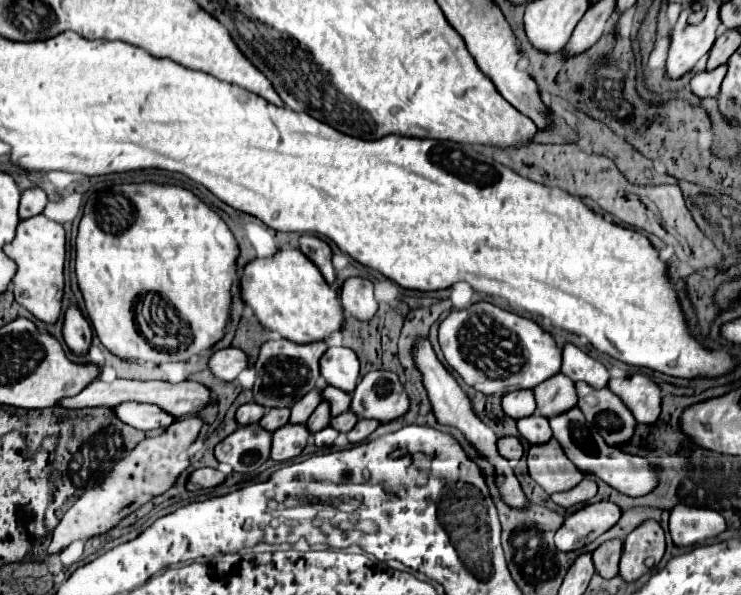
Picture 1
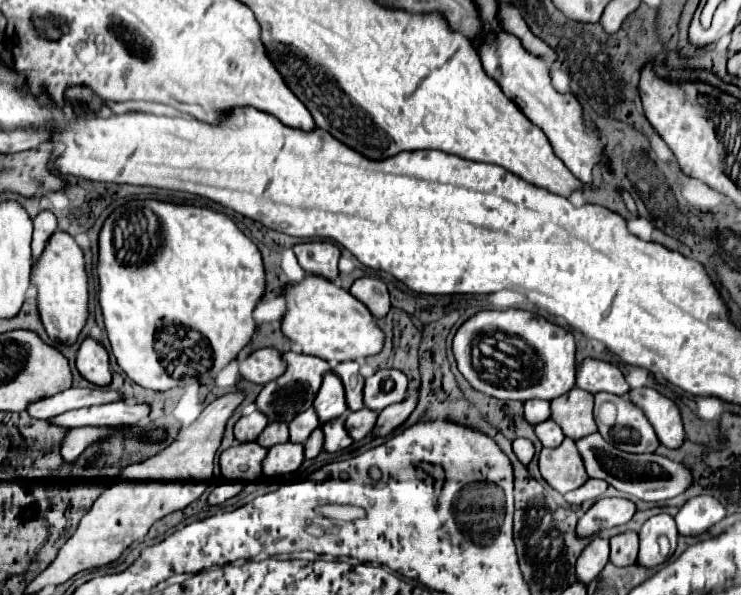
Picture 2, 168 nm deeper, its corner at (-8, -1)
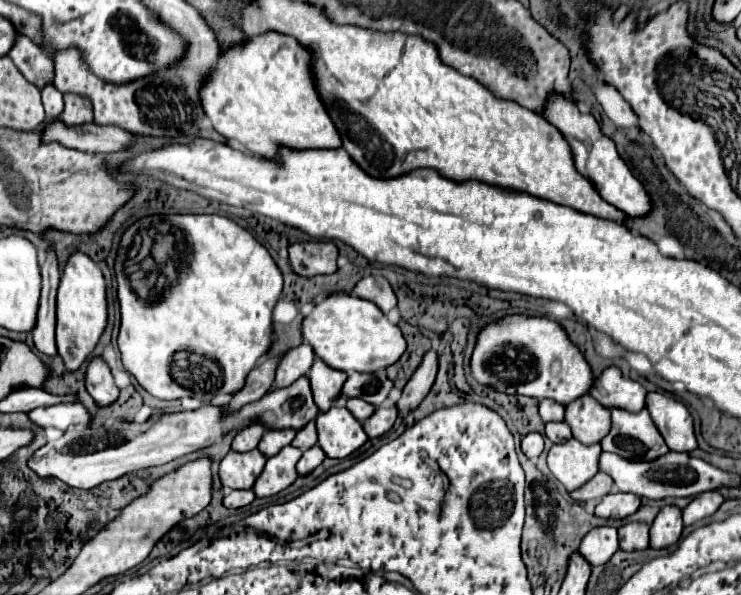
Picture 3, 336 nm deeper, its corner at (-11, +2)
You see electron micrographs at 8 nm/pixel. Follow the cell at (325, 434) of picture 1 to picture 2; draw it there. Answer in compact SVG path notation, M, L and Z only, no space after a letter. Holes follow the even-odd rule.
M339 417L339 419L333 419L333 421L327 421L323 423L323 433L325 433L325 451L341 451L345 447L349 447L353 443L353 439L349 437L345 425L345 421Z

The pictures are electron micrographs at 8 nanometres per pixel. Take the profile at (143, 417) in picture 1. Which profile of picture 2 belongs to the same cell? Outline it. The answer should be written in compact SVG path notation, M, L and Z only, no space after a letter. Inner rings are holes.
M107 403L99 407L89 407L81 411L67 411L63 415L57 415L51 419L55 425L63 427L83 427L83 425L95 425L95 427L121 427L121 425L137 425L141 419L147 419L151 413L151 407L145 403Z

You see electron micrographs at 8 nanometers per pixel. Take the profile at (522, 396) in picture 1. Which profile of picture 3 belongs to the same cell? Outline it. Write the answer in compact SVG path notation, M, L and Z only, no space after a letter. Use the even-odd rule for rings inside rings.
M552 400L540 402L540 416L544 422L562 422L564 420L564 406Z

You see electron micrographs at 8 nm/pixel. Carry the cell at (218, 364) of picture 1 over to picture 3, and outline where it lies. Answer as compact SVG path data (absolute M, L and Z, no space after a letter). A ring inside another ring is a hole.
M300 344L296 348L290 348L284 358L280 360L280 366L276 370L276 380L274 386L276 388L284 388L292 382L296 382L300 376L306 376L310 366L314 362L314 350L310 344Z

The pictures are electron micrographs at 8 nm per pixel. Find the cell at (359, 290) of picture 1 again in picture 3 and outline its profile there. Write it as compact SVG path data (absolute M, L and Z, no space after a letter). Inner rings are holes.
M384 276L362 278L354 288L354 296L374 302L384 314L388 314L392 308L396 308L396 294Z

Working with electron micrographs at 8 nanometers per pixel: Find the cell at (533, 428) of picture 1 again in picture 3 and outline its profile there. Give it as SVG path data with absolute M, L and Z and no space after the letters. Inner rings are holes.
M548 422L546 424L546 436L550 442L554 444L560 444L560 442L566 442L572 438L572 432L568 428L566 422Z

